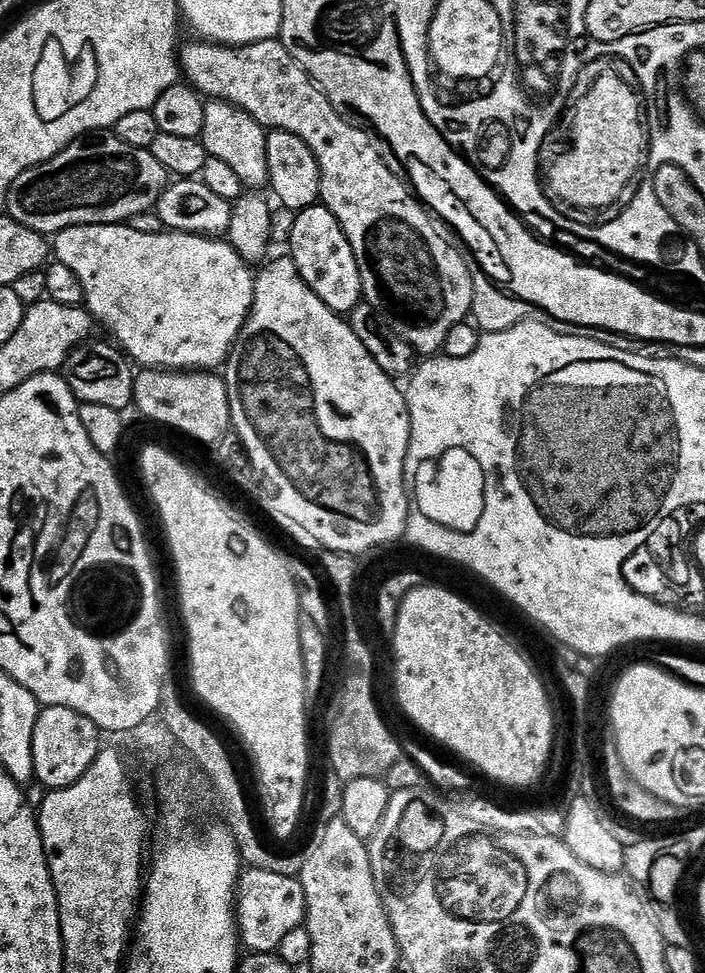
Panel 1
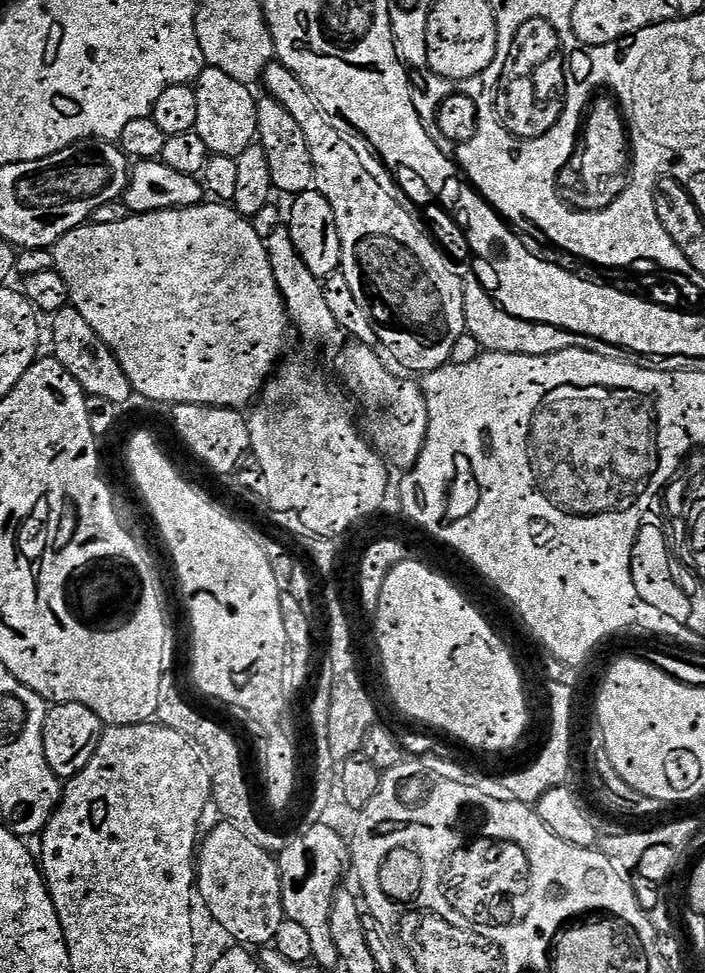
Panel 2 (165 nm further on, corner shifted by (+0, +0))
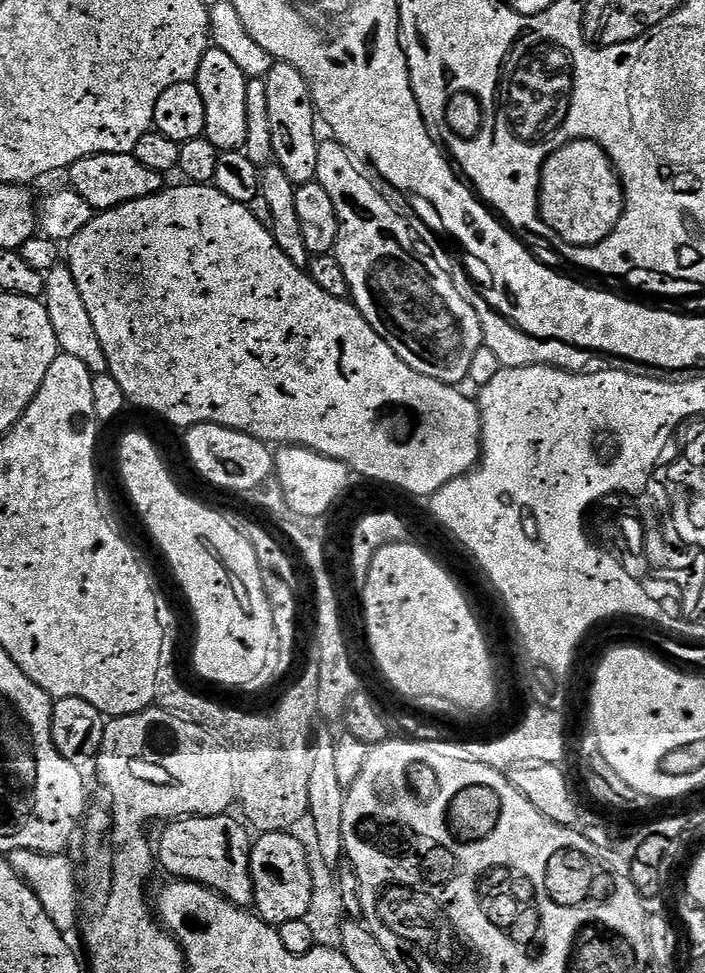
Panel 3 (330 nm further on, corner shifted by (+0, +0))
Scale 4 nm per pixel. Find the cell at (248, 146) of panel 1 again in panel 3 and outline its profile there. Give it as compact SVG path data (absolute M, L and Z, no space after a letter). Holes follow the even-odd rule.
M214 46L209 47L199 63L194 81L206 106L206 126L203 136L221 152L243 149L246 142L246 86L248 77L233 59Z

